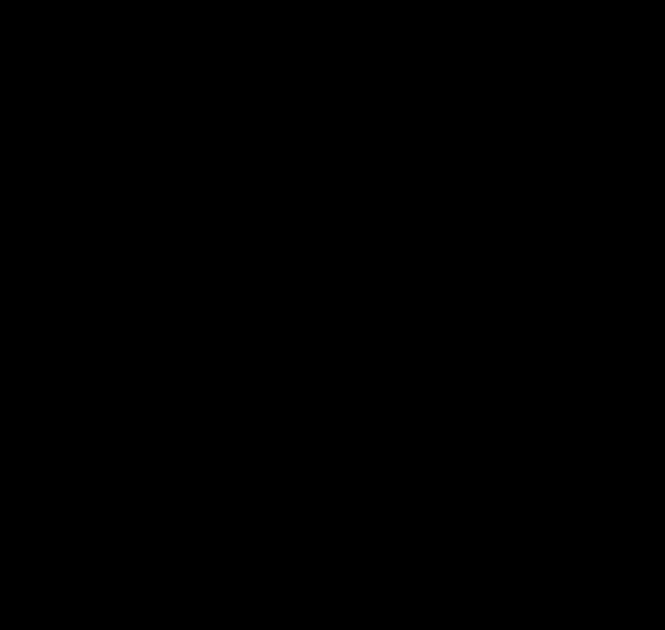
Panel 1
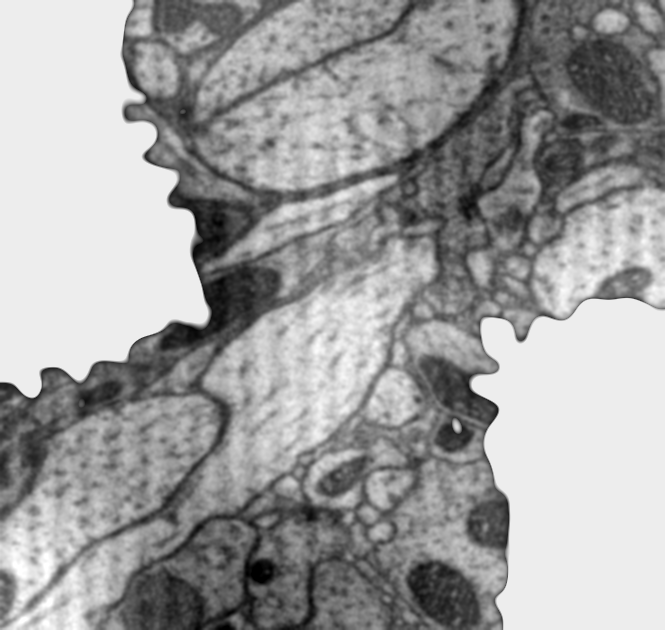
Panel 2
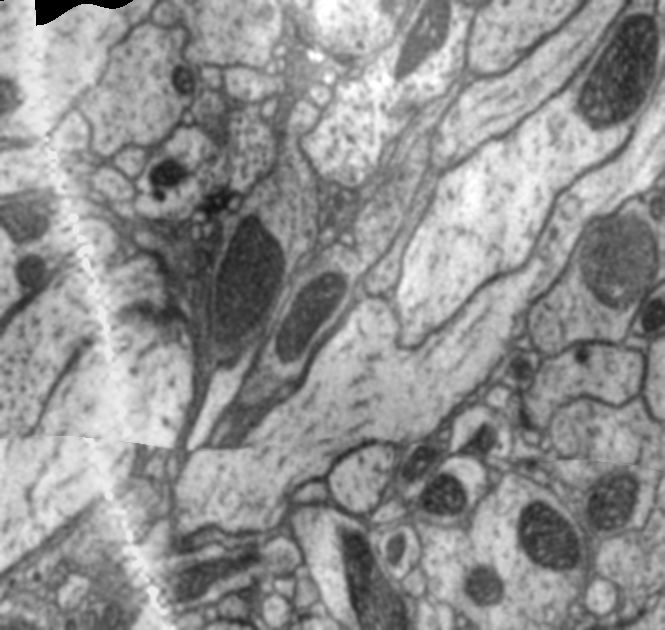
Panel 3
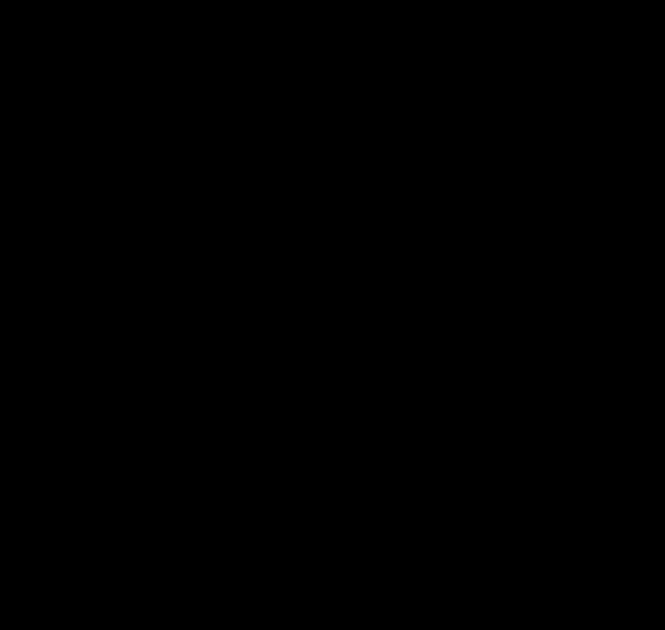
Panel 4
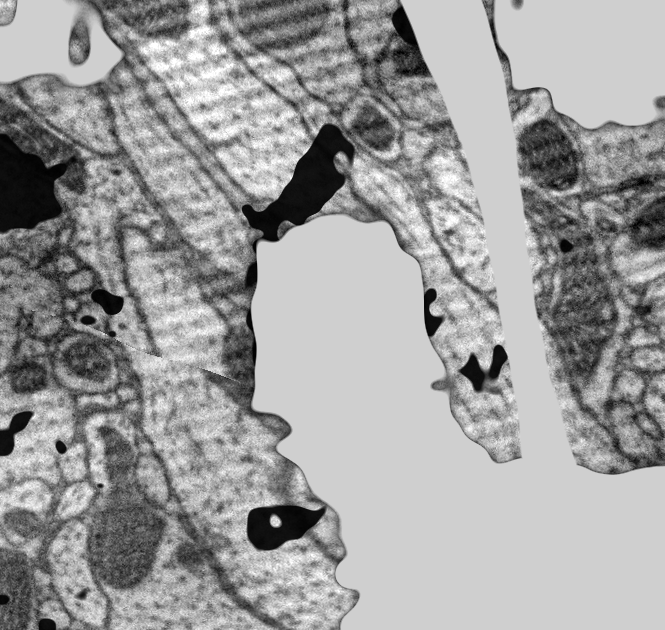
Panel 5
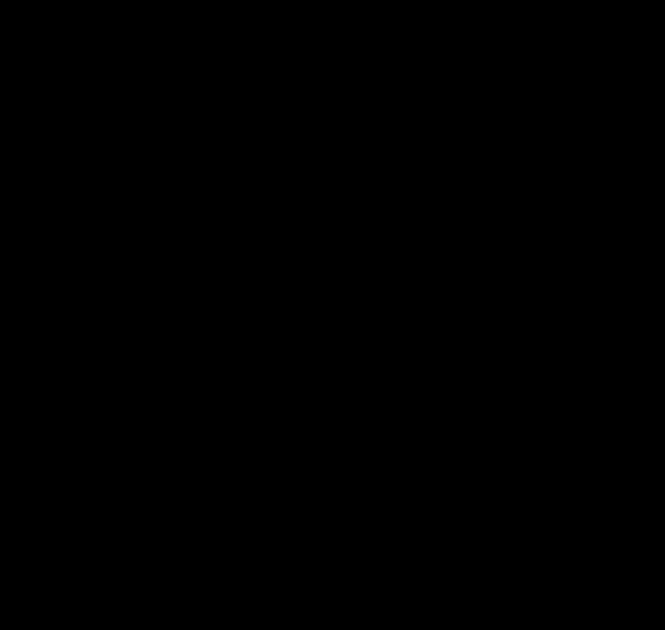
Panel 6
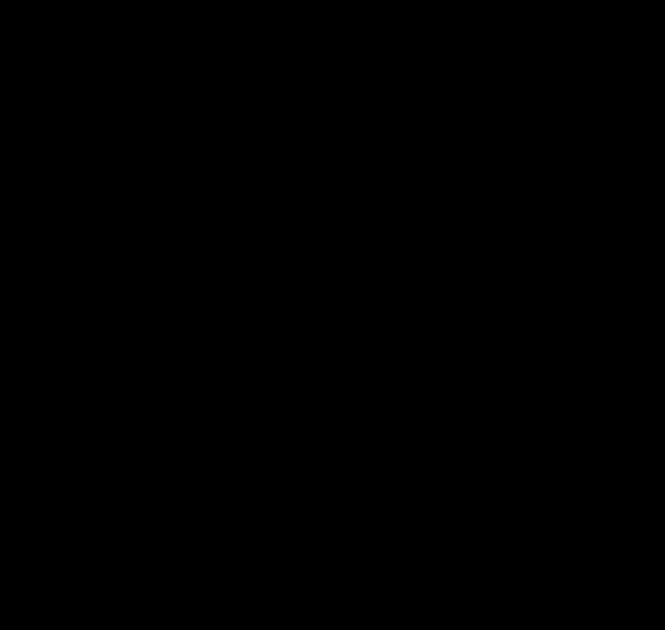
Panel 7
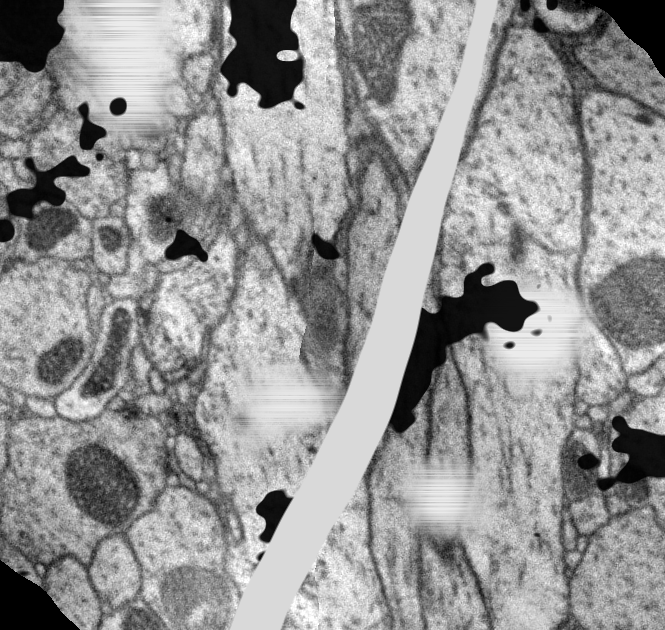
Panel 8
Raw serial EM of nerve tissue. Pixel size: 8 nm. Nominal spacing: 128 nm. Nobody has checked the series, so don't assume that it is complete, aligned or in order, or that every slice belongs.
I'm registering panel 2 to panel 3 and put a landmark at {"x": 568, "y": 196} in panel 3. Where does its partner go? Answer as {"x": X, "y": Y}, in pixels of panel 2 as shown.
{"x": 103, "y": 554}

